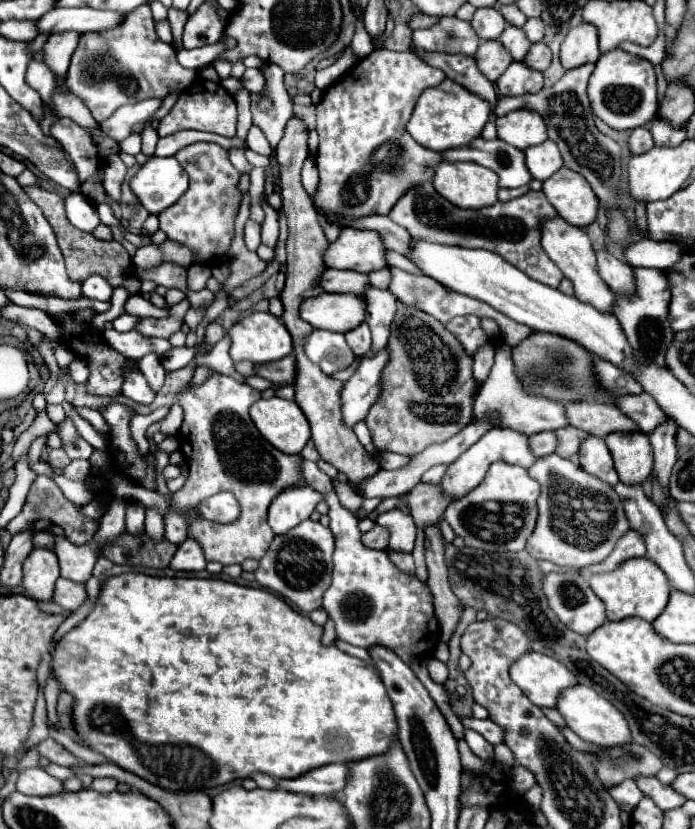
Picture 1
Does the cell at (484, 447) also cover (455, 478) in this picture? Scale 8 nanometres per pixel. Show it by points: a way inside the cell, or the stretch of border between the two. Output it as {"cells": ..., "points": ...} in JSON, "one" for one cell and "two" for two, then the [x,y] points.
{"cells":"one","points":[[466,464]]}

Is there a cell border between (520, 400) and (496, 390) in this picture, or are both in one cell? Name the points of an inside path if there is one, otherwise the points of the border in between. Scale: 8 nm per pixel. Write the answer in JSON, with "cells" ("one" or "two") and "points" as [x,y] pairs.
{"cells":"one","points":[[508,393]]}

